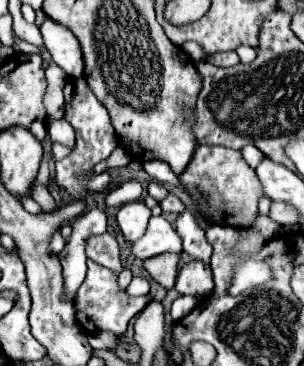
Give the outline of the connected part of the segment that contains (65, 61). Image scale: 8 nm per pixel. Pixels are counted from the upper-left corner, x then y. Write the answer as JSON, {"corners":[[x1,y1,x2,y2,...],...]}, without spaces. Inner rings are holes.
{"corners":[[46,18,40,26,40,32,42,32,42,40,44,40,44,48,50,52,52,60,70,76,70,78,82,78,84,74,84,60,82,60,82,52,80,52,80,44,78,40,74,38,74,34]]}

